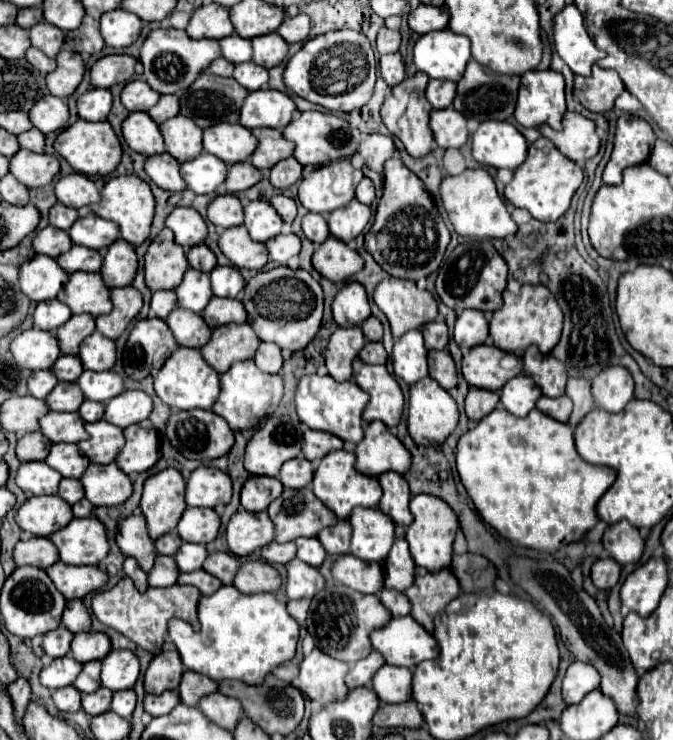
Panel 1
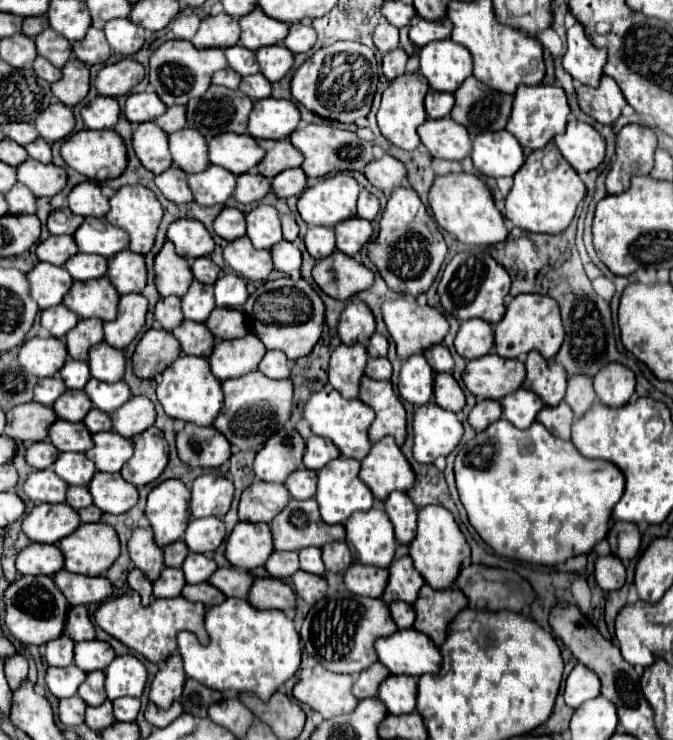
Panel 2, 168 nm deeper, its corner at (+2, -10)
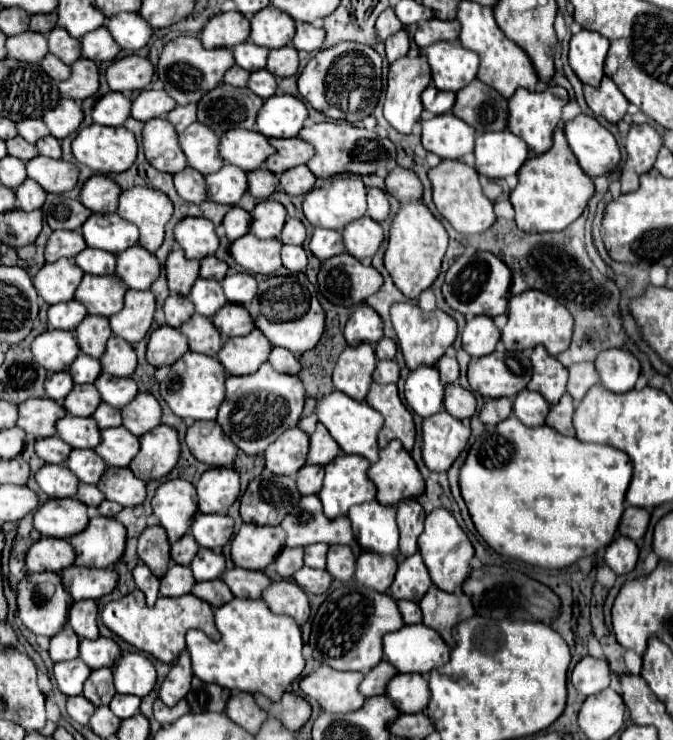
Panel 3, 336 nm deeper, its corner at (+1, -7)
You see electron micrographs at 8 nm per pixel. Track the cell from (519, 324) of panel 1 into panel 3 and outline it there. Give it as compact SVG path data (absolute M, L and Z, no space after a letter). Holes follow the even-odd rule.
M523 291L521 295L511 297L509 301L509 323L501 331L501 341L507 351L523 351L533 349L537 345L545 345L549 355L557 355L565 351L571 343L573 319L571 313L557 299L543 291Z

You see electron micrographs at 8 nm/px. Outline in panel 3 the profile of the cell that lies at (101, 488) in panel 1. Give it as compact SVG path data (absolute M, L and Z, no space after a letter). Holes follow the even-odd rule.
M107 467L97 487L103 491L107 501L115 501L123 507L135 507L145 501L145 483L137 479L127 467Z

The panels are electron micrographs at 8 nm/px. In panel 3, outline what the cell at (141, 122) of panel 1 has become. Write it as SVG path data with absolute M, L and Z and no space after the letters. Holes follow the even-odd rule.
M163 117L145 121L143 149L145 149L147 161L159 171L173 175L175 171L181 171L183 167L187 167L187 159L177 143L177 131Z

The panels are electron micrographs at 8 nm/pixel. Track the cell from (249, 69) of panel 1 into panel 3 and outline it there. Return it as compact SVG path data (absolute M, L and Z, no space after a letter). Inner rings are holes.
M267 69L253 71L253 73L249 75L247 87L249 87L251 91L255 91L255 95L259 95L261 99L269 99L271 95L277 93L277 81L275 81L275 77L273 77Z

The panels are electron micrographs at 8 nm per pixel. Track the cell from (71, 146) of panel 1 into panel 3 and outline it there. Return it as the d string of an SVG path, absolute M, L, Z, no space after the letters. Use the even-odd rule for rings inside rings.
M95 123L77 133L71 149L79 163L101 175L123 173L137 157L137 141L131 131Z

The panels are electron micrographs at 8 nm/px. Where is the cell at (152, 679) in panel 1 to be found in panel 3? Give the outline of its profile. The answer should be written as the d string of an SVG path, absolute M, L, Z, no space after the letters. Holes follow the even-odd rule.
M183 651L179 655L179 659L171 665L171 671L169 675L165 677L165 681L161 683L161 689L159 689L159 699L167 705L167 707L173 707L177 705L189 691L191 687L191 677L193 677L193 671L191 671L191 659L189 659L189 653Z

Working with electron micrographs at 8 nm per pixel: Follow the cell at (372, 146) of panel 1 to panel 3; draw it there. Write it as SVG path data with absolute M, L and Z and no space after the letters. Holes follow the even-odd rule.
M399 165L387 169L385 189L389 195L393 195L401 203L411 201L411 199L421 199L421 193L423 193L423 185L419 177L411 169L405 169Z

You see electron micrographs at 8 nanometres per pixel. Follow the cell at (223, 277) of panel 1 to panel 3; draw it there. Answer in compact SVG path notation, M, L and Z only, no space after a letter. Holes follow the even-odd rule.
M227 273L227 277L221 281L225 297L229 303L237 303L247 307L251 303L251 299L255 297L257 291L257 281L253 275L249 273Z

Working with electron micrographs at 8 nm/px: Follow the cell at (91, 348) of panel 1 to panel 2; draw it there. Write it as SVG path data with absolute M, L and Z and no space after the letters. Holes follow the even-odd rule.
M100 342L98 346L90 348L90 374L102 382L120 382L124 378L126 358L124 352L118 348Z

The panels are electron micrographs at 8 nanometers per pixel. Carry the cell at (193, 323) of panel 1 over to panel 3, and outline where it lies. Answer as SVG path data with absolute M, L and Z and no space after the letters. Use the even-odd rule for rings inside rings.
M193 315L187 323L179 327L179 331L189 339L189 349L195 353L215 357L221 349L221 337L209 317Z

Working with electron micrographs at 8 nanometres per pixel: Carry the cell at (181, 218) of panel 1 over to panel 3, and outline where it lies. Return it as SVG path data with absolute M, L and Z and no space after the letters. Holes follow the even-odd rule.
M187 217L175 225L175 241L185 251L187 259L203 259L215 255L219 239L215 235L213 223L203 217Z

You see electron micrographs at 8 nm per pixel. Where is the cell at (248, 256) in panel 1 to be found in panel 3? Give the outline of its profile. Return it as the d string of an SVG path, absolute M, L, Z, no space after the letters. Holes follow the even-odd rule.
M247 233L231 243L233 259L251 275L271 275L281 267L281 241L261 241L253 233Z

